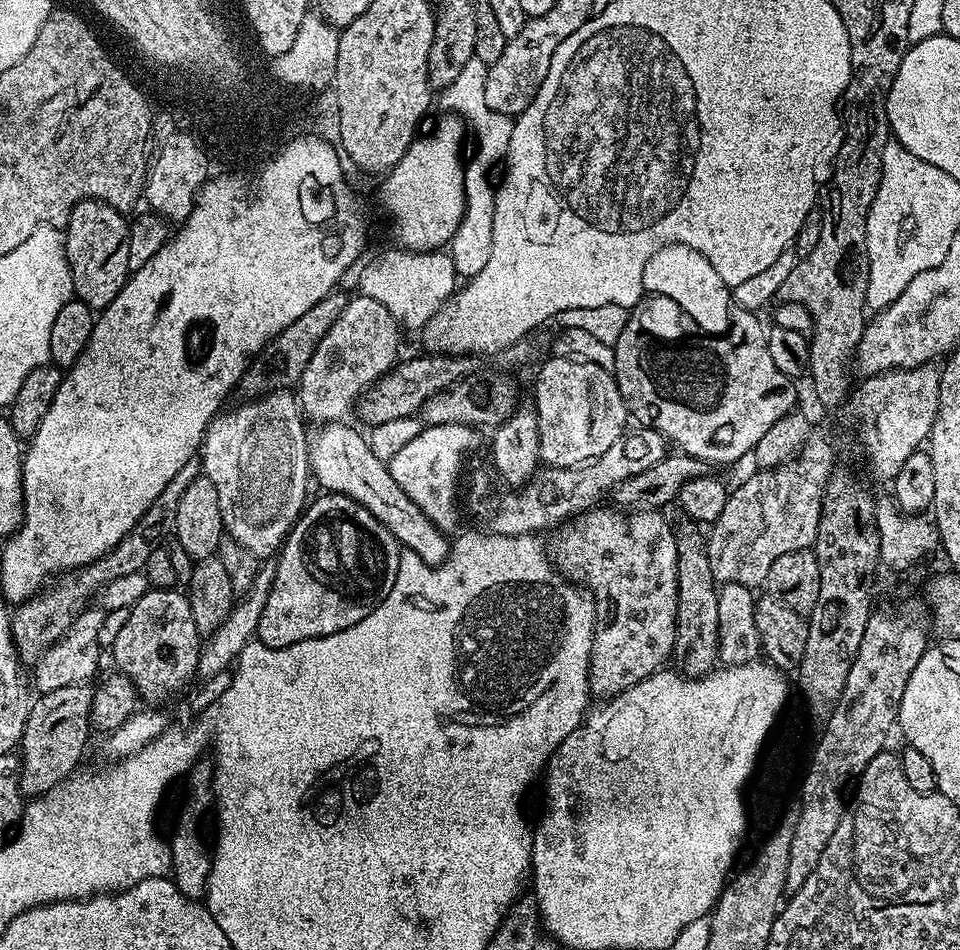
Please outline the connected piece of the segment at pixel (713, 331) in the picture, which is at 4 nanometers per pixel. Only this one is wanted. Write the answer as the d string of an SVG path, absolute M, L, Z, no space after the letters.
M668 244L651 256L643 270L645 293L660 295L676 302L682 311L696 323L697 329L705 335L723 335L731 324L732 299L731 288L717 274L716 267L700 251L685 244Z

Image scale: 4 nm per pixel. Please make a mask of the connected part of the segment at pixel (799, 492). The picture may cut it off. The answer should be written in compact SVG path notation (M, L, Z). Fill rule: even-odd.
M795 459L777 468L753 471L753 476L741 488L733 487L726 507L718 514L706 536L706 551L713 578L720 584L745 584L755 589L768 578L770 566L794 550L813 547L816 542L825 484L808 484L808 476L800 476L804 468L796 468ZM812 492L812 496L808 496Z

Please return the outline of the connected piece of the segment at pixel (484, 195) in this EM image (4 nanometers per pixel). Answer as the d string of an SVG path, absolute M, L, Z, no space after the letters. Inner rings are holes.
M472 56L470 62L466 62L465 68L458 73L458 78L454 78L454 82L450 82L450 86L446 86L439 93L443 111L459 116L471 131L472 128L476 131L476 153L473 154L472 161L464 164L464 217L450 241L454 270L460 278L476 276L478 270L482 270L482 266L486 266L490 258L496 206L492 167L496 163L499 165L507 157L513 126L513 121L509 117L498 114L490 110L490 106L486 106L487 77L488 65Z

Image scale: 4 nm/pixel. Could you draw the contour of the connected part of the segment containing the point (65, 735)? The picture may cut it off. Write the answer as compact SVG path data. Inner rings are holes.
M83 683L37 695L31 701L24 733L18 745L20 791L25 797L42 798L77 771L76 763L83 758L84 747L88 744L92 694L93 689Z

